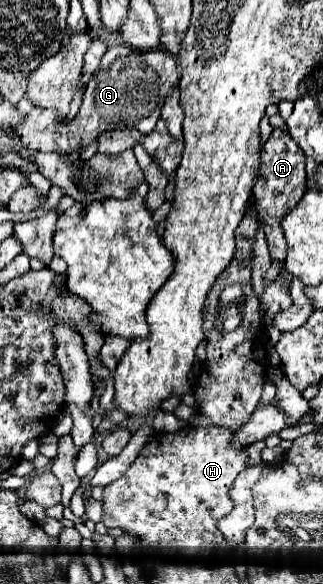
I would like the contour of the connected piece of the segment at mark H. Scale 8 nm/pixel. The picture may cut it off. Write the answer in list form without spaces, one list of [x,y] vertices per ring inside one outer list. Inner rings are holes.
[[[183,427],[175,433],[157,433],[139,451],[125,475],[103,489],[103,523],[109,529],[123,529],[149,549],[225,549],[223,535],[215,523],[231,511],[227,491],[247,465],[247,451],[231,447],[233,431],[227,427]]]

